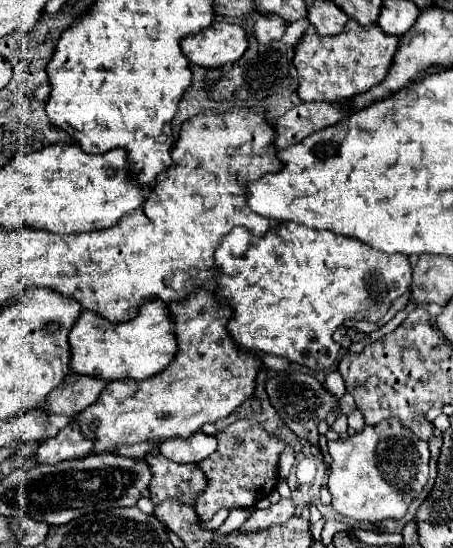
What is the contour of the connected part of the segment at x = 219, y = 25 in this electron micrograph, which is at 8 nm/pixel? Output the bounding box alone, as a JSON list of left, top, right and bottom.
[181,21,249,69]

